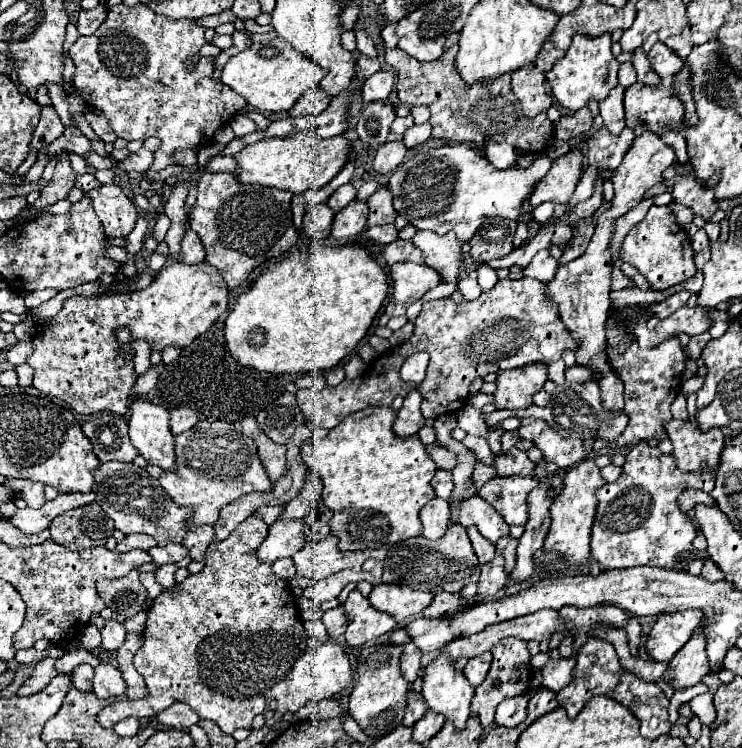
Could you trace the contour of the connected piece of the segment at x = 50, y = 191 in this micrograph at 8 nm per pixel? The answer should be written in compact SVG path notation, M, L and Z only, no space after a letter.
M63 154L55 166L55 172L53 172L53 180L49 182L49 186L41 192L39 200L33 204L35 208L45 208L45 206L51 206L59 200L65 200L71 192L71 188L75 186L75 178L77 174L73 172L71 168L71 162L67 158L67 154Z

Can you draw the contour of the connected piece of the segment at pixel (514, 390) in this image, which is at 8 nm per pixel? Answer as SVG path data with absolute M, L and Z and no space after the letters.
M535 362L531 366L521 366L519 370L505 370L497 378L495 406L497 408L529 408L533 394L543 390L547 382L547 366Z

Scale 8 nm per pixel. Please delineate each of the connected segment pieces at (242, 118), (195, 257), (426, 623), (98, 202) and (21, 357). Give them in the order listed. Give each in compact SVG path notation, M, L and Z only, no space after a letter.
M239 112L239 114L231 120L231 128L233 128L235 136L245 136L245 134L249 134L249 132L255 132L257 126L255 126L253 120L247 118L245 112Z
M187 230L185 232L185 238L181 242L181 248L183 248L183 262L189 262L189 264L199 264L201 260L205 260L205 248L199 240L199 236L193 232L193 230Z
M417 618L407 626L407 630L421 652L433 652L445 648L449 642L461 636L461 632L453 632L449 624L451 624L449 618L439 618L439 620Z
M117 184L93 188L87 192L87 196L91 198L93 210L105 226L107 238L131 234L137 222L137 210Z
M17 342L15 346L9 348L7 352L7 360L13 364L13 366L19 366L27 360L27 356L31 354L31 342Z

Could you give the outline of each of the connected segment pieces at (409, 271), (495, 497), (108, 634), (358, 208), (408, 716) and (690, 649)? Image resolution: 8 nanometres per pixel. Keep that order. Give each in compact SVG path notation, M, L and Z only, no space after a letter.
M399 262L391 266L391 280L393 280L393 294L389 304L385 306L385 314L405 316L405 310L419 300L427 290L435 288L441 282L437 270L413 262Z
M535 474L529 476L509 476L509 478L493 478L489 480L479 494L499 510L505 522L525 526L529 520L527 512L527 496L539 484Z
M105 620L105 626L101 628L101 634L103 634L103 644L101 648L109 654L113 654L125 640L125 626L119 624L117 620Z
M353 200L347 204L343 210L335 214L333 226L331 226L331 236L333 238L353 238L364 233L367 228L367 204Z
M411 692L409 704L407 704L407 710L405 710L405 718L403 718L403 726L413 726L419 718L423 718L425 712L427 712L427 706L423 702L423 696Z
M699 626L697 634L693 634L683 650L679 650L679 654L675 654L675 658L669 662L671 670L667 670L665 680L669 680L677 690L701 682L701 678L711 670L705 644L707 638L703 634L703 626Z

